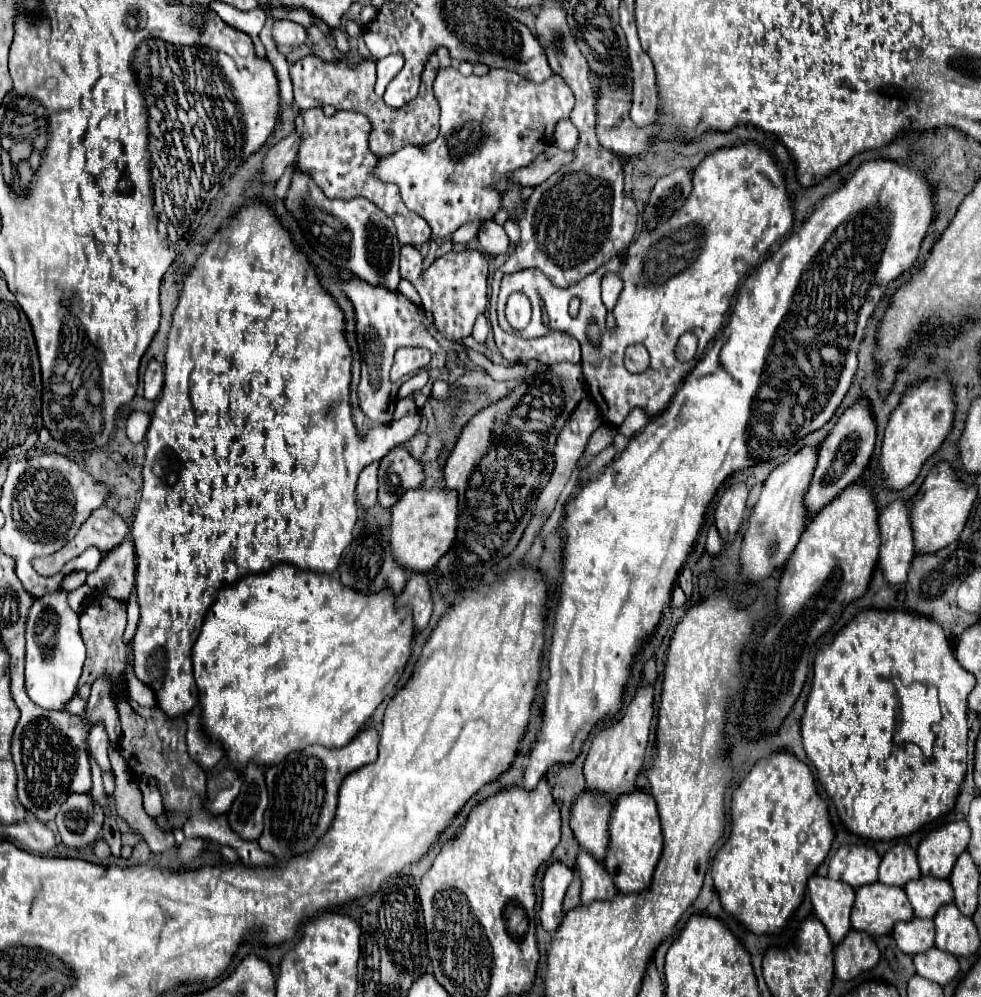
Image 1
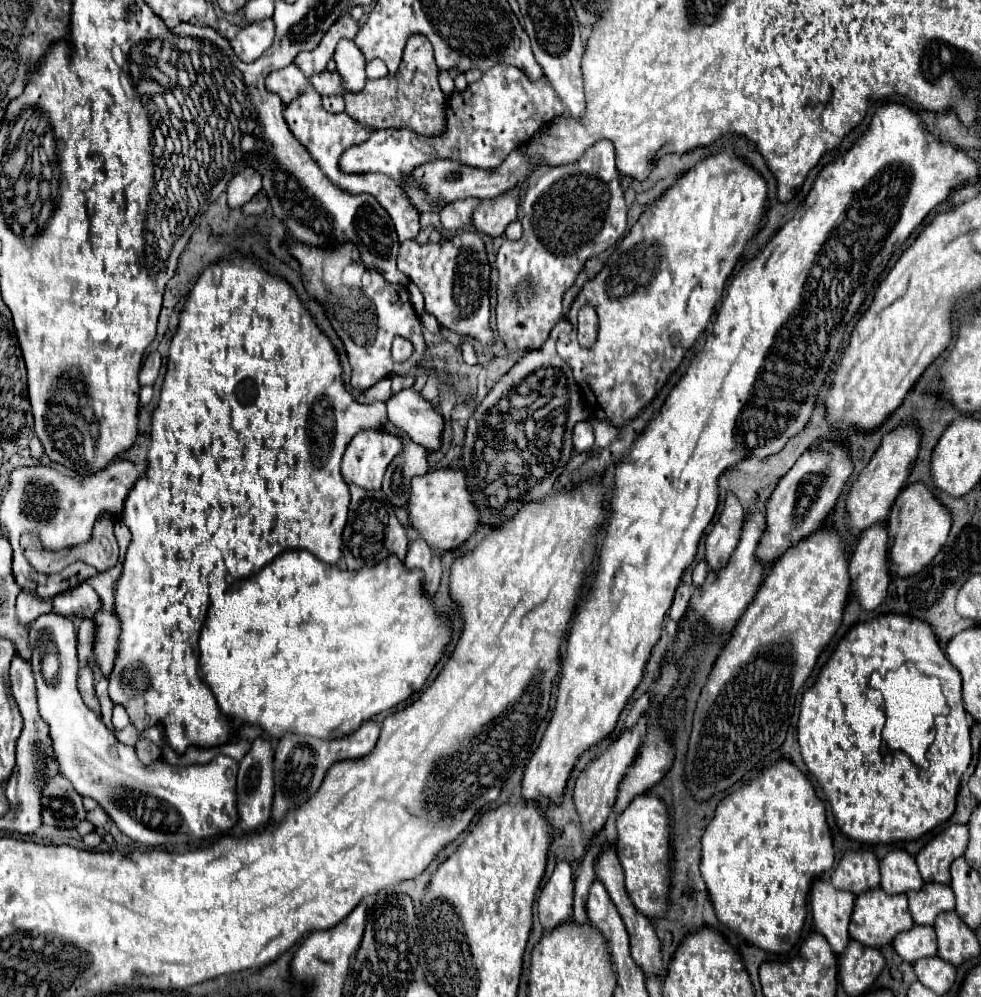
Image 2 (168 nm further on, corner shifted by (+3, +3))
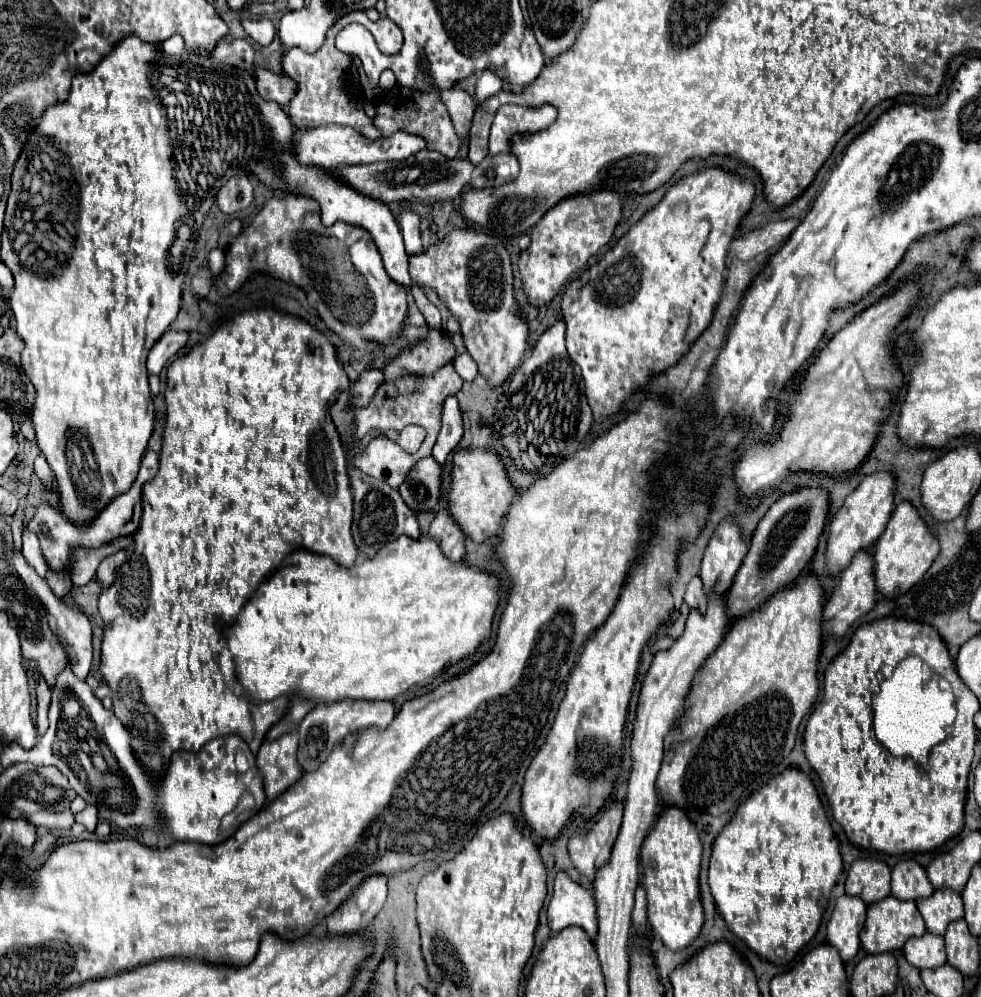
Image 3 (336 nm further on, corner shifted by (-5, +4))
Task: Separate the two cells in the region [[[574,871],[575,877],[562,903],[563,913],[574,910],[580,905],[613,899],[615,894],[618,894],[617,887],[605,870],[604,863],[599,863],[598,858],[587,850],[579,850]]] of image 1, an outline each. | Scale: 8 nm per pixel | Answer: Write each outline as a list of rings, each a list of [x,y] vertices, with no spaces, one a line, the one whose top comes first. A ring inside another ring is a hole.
[[[579,850],[574,871],[581,884],[581,905],[610,900],[618,894],[617,887],[605,870],[604,863],[599,863],[598,858],[587,850]]]
[[[575,876],[564,896],[562,903],[563,913],[567,913],[569,910],[574,910],[577,906],[581,905],[580,892],[580,880],[579,877]]]

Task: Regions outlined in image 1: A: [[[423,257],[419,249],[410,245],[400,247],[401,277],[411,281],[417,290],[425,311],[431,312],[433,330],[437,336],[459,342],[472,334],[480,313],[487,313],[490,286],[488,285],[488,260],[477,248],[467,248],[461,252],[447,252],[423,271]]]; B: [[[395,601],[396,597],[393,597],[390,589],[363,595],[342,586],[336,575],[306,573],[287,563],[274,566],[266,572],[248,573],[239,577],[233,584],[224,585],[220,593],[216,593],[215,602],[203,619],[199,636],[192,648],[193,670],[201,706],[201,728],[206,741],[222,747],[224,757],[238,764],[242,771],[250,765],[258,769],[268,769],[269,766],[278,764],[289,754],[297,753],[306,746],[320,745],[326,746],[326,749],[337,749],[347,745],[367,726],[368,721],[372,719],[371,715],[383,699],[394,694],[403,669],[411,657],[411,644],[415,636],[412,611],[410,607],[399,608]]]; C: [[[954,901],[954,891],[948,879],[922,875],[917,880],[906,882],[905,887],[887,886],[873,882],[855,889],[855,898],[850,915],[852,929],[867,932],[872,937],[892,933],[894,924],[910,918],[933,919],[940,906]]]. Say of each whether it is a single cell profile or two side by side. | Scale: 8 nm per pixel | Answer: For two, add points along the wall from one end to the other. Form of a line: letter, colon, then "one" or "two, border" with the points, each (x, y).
A: one
B: one
C: two, border (904, 887), (903, 889), (914, 916)

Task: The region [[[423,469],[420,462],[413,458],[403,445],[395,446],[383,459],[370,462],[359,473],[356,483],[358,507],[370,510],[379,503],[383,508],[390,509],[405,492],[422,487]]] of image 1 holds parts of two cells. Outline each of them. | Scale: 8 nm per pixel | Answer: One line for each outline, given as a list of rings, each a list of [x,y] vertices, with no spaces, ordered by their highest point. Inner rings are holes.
[[[403,445],[392,448],[379,463],[379,505],[390,509],[405,492],[422,487],[423,469],[420,462],[413,458]]]
[[[380,461],[363,467],[356,483],[356,500],[359,508],[370,510],[378,503],[378,468]]]

